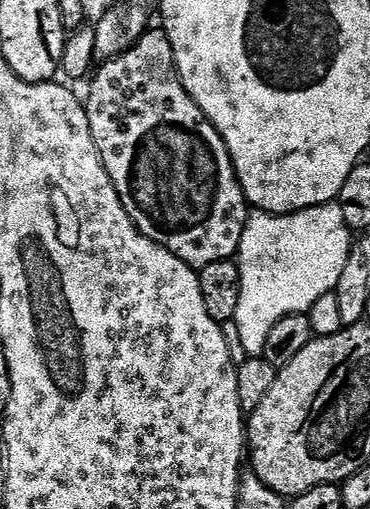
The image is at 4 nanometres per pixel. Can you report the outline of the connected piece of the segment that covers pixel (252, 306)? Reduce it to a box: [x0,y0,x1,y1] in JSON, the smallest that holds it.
[235,202,354,357]

